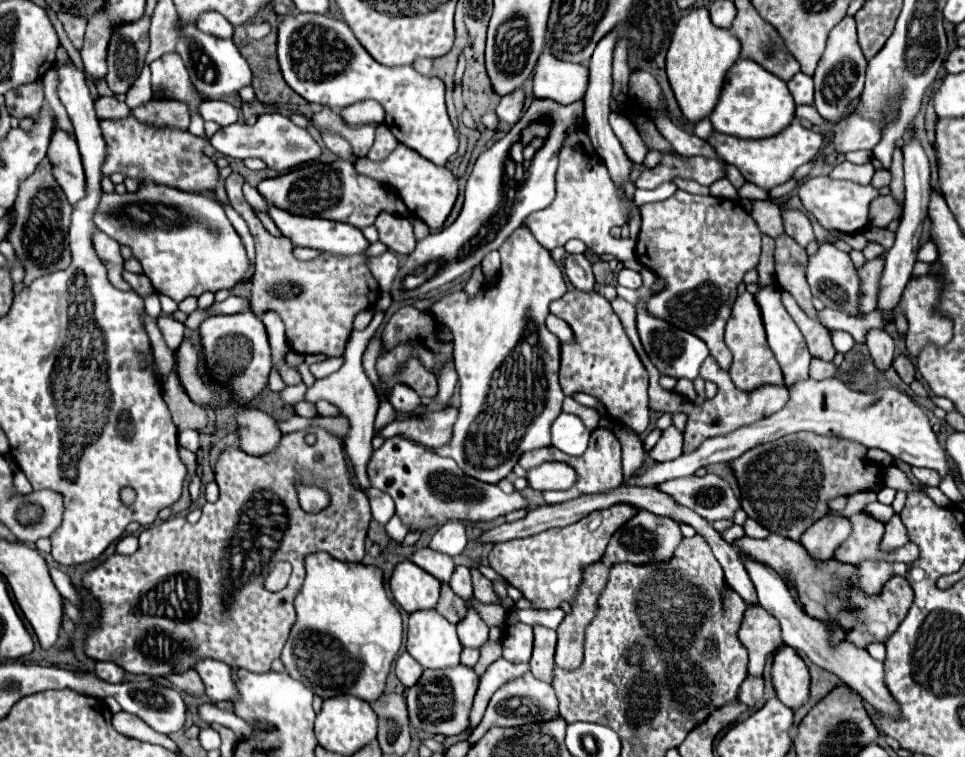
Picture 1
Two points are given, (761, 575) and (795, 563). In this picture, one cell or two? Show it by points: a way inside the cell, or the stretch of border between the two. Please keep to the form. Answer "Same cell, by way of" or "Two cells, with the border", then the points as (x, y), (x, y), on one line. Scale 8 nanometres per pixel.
Two cells, with the border (741, 553), (751, 557), (753, 560), (759, 561), (761, 564), (767, 564), (790, 587)

